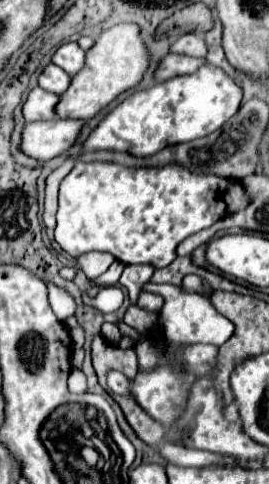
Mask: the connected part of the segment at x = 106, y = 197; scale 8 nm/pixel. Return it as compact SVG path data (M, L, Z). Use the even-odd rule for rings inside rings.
M76 159L76 165L74 169L64 177L62 185L60 185L60 195L58 195L58 213L56 213L56 229L54 229L54 239L56 243L62 247L64 253L68 253L70 257L78 259L80 255L84 253L90 253L90 251L106 251L106 253L112 253L118 261L122 261L124 265L130 265L130 263L148 263L156 269L160 267L168 267L174 259L176 259L176 247L180 241L184 241L186 237L210 227L212 223L216 223L218 219L230 215L230 213L236 213L240 211L244 205L248 203L248 197L246 193L242 191L242 185L240 181L236 179L224 179L224 177L216 177L216 175L196 175L196 173L190 173L190 171L182 171L182 167L150 167L150 169L128 169L128 167L122 167L122 165L112 165L112 163L82 163L80 159Z

